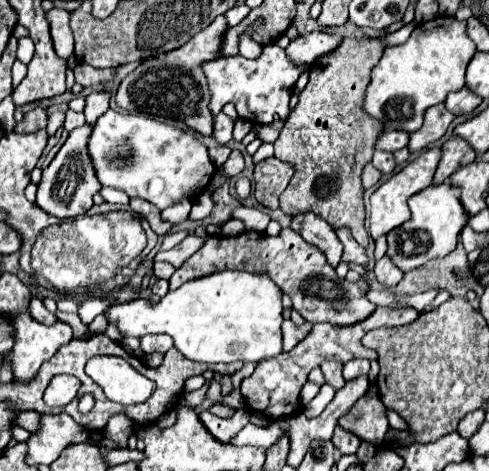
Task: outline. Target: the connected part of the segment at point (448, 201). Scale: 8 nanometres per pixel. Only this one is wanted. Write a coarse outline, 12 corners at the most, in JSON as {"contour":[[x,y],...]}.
{"contour":[[450,183],[408,199],[386,257],[404,273],[452,253],[468,221]]}

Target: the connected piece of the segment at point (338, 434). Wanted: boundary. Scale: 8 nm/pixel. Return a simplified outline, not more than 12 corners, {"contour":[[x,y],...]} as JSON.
{"contour":[[336,427],[332,443],[342,453],[356,453],[362,440]]}

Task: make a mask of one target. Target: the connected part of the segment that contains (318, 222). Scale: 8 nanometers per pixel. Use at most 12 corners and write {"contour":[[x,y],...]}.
{"contour":[[298,213],[292,229],[326,253],[332,267],[340,263],[342,243],[316,213]]}

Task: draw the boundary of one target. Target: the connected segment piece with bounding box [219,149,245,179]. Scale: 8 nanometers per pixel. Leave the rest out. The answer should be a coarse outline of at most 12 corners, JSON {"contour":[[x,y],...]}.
{"contour":[[233,149],[219,167],[230,179],[243,171],[242,153]]}

